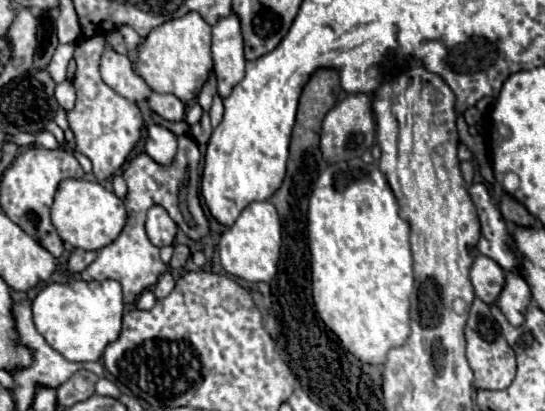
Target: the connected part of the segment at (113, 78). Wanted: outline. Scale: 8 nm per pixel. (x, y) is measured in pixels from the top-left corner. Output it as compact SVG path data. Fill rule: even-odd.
M105 44L105 52L101 56L101 76L107 86L131 102L147 100L151 94L151 88L133 70L131 60L123 54L117 54L111 44Z

